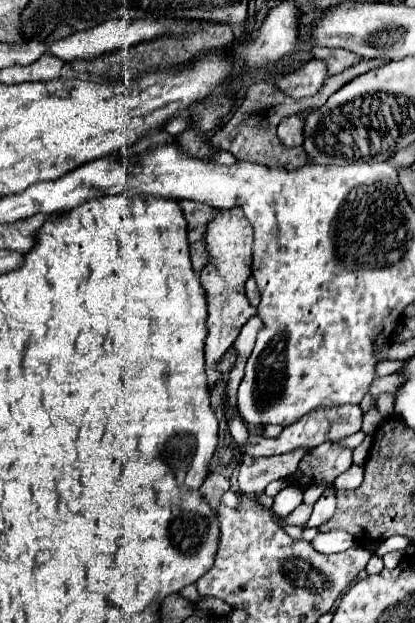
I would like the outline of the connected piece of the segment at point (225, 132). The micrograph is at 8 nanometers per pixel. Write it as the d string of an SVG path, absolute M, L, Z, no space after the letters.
M365 60L365 62L361 62L361 64L353 66L353 68L337 74L337 76L329 76L325 80L323 88L315 96L303 98L303 100L293 100L293 98L289 98L287 94L283 94L281 90L273 88L267 82L253 84L248 88L245 98L239 108L235 110L235 114L229 118L229 122L215 130L215 134L211 136L211 142L213 140L223 140L223 144L227 144L225 150L229 150L241 162L255 162L255 164L263 164L263 166L271 166L271 168L297 170L297 168L301 168L301 166L305 166L309 162L307 154L303 152L303 148L287 148L287 146L281 144L281 140L275 134L275 128L277 128L279 120L283 116L291 116L291 114L299 114L299 112L323 106L327 102L327 98L333 92L337 92L343 84L347 84L355 76L359 76L359 74L363 74L367 70L373 70L373 68L381 66L381 64L383 64L381 60Z

